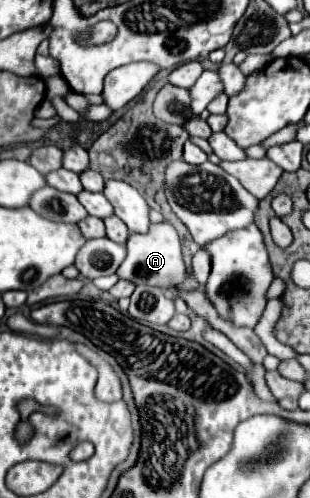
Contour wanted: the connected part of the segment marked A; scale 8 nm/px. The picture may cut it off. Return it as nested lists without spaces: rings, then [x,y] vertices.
[[[165,221],[165,223],[153,223],[147,233],[131,233],[127,239],[127,257],[117,269],[119,279],[127,279],[135,285],[147,283],[153,287],[169,289],[169,287],[179,287],[185,277],[189,277],[183,255],[181,255],[181,241],[177,231]]]

